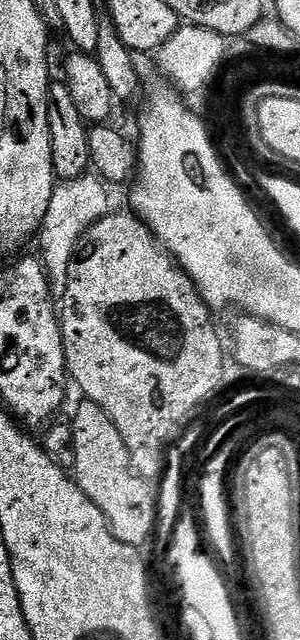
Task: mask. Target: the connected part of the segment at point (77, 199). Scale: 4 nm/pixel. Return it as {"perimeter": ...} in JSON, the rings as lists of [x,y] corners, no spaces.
{"perimeter":[[[93,174],[79,176],[76,179],[60,181],[52,192],[50,205],[44,215],[37,235],[38,253],[41,255],[45,272],[49,276],[50,287],[54,295],[60,296],[66,289],[67,271],[73,261],[78,239],[90,225],[108,215],[110,206],[106,185],[100,177]]]}

